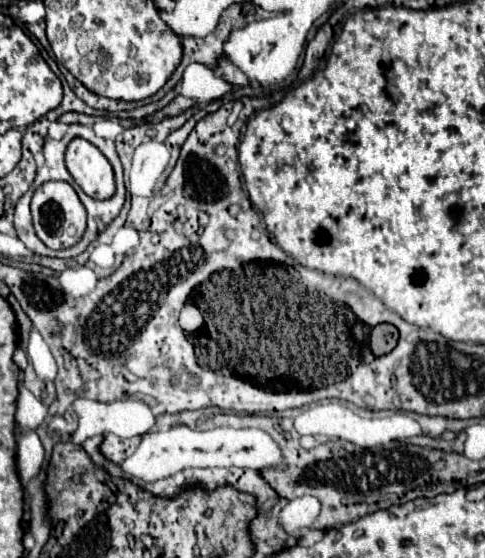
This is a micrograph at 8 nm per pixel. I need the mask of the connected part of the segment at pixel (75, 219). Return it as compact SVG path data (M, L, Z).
M47 182L41 184L31 200L31 214L33 214L33 226L37 236L45 246L51 250L61 250L61 248L71 248L75 246L81 236L85 234L87 228L87 214L77 198L75 190L67 182Z

